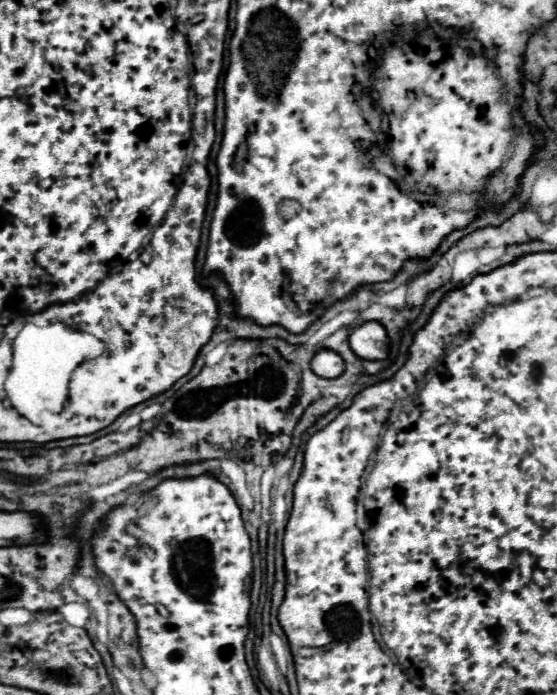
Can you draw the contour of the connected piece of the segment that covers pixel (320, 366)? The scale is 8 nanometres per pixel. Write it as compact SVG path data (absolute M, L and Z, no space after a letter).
M320 350L310 360L312 370L322 378L336 378L344 372L344 360L332 350Z

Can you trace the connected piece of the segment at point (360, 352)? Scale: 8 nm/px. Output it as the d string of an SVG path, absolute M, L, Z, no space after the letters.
M364 322L348 336L352 352L364 360L382 360L388 354L388 336L380 322Z

